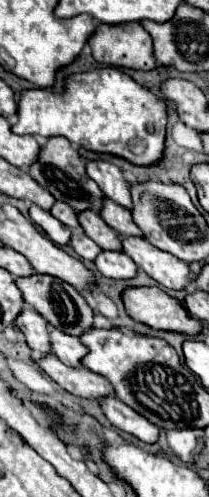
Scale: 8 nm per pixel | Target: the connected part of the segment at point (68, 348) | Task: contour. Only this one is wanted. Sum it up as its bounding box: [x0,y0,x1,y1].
[49,325,87,367]

